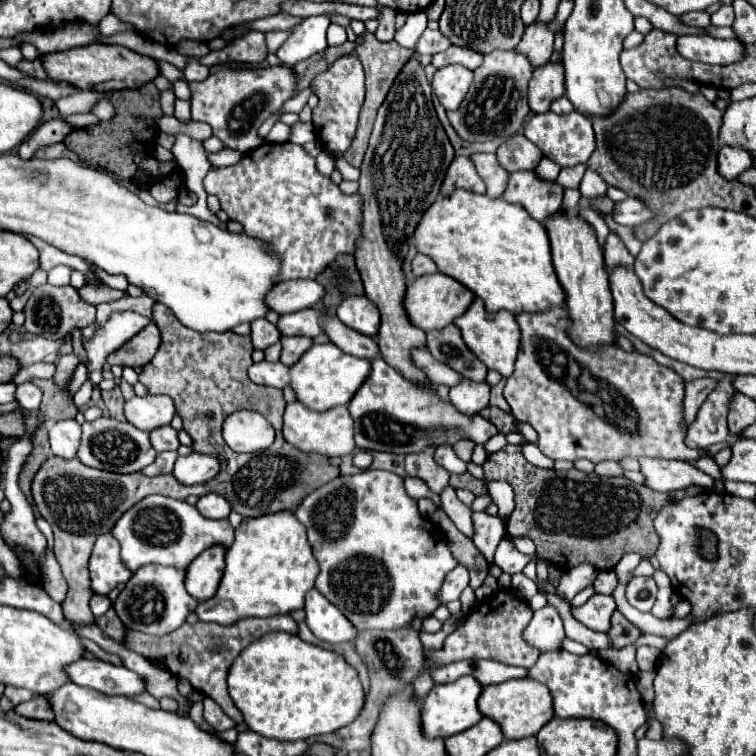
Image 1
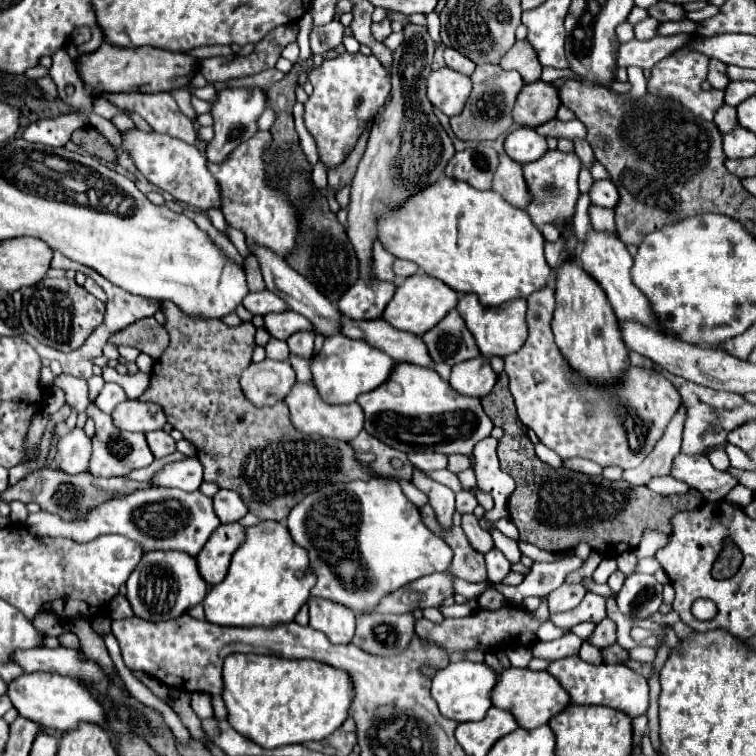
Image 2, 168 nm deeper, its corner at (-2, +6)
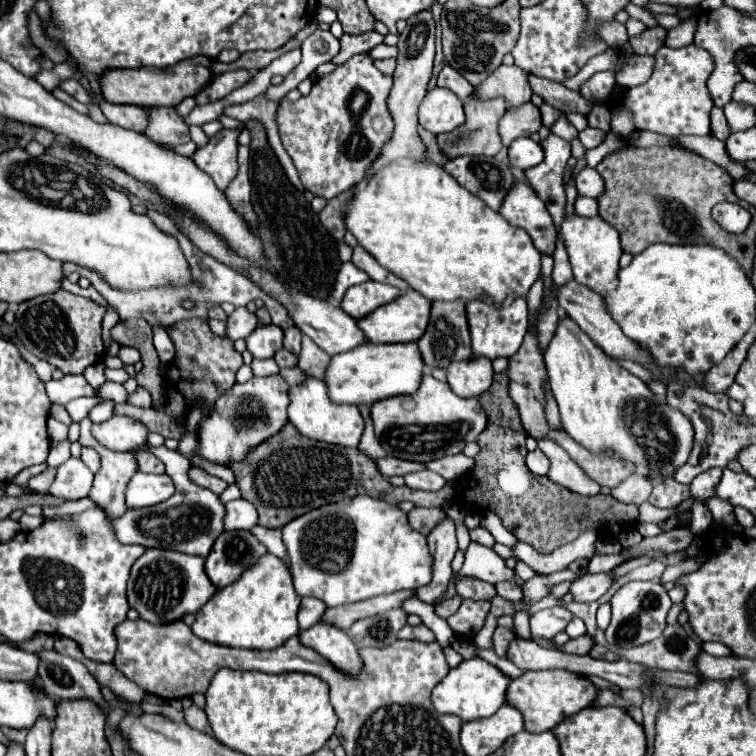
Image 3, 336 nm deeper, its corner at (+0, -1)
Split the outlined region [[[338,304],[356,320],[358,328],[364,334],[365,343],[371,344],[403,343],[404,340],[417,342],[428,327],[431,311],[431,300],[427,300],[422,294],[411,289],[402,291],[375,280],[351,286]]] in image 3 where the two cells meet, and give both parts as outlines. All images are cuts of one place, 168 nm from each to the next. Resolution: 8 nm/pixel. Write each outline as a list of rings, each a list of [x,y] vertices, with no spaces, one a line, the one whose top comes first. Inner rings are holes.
[[[368,280],[363,284],[351,286],[344,293],[341,302],[338,302],[340,308],[354,320],[369,316],[370,312],[374,312],[376,308],[401,296],[403,291],[385,284],[383,282],[375,282]]]
[[[409,289],[403,291],[403,294],[392,302],[379,306],[374,312],[370,312],[369,316],[356,320],[356,324],[364,334],[365,343],[393,344],[403,343],[404,340],[417,342],[417,339],[423,336],[428,327],[430,311],[431,300],[427,300],[422,294]]]

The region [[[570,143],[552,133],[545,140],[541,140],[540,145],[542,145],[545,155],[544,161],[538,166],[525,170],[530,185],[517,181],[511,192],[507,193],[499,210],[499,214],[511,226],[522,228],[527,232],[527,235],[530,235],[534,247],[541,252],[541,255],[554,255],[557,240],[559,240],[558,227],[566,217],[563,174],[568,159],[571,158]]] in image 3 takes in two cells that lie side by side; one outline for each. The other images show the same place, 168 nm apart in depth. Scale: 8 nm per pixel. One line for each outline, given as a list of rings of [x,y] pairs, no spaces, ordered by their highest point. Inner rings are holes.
[[[551,133],[540,142],[544,150],[544,161],[538,166],[525,170],[527,180],[530,181],[529,186],[544,202],[556,227],[560,227],[566,217],[563,174],[568,159],[571,158],[570,143]]]
[[[517,181],[503,200],[499,214],[511,226],[526,231],[541,255],[554,255],[559,229],[531,186]]]

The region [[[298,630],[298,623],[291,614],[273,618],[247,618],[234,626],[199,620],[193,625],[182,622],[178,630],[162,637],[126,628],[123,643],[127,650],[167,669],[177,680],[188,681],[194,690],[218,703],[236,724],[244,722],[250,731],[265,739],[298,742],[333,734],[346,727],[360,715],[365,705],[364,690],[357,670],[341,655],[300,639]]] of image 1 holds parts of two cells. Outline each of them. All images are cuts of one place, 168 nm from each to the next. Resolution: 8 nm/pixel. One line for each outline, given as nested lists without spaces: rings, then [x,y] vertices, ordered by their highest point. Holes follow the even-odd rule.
[[[291,614],[276,615],[273,618],[247,618],[234,624],[234,626],[222,626],[218,623],[199,620],[193,625],[182,622],[178,630],[162,637],[126,628],[123,643],[127,650],[138,653],[143,659],[156,664],[160,668],[167,669],[177,680],[185,679],[188,681],[194,690],[202,692],[203,696],[210,697],[218,703],[222,711],[237,724],[243,723],[243,717],[241,711],[234,706],[234,701],[229,695],[227,676],[230,666],[246,647],[254,641],[258,641],[267,633],[283,632],[297,636],[298,630],[298,623]]]
[[[269,632],[246,647],[230,666],[229,695],[254,734],[277,742],[309,741],[352,723],[365,705],[357,670],[345,659],[295,635]]]

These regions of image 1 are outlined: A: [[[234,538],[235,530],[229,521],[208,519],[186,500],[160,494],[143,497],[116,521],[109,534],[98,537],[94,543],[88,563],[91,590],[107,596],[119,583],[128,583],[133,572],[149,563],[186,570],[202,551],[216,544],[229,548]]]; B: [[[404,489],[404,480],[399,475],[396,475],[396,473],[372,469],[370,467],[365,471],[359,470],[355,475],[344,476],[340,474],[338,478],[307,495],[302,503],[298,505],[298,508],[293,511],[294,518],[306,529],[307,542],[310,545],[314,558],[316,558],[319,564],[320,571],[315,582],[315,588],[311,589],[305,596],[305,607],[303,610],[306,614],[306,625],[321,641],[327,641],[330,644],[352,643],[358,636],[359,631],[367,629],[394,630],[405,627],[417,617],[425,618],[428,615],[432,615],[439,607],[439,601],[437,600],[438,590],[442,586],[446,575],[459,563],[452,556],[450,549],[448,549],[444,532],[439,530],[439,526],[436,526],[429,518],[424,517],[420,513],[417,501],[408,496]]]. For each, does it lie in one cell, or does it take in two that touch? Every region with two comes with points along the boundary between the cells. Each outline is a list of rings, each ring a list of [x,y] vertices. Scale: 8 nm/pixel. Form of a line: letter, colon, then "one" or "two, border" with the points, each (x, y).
A: two, border (109, 534), (119, 544), (121, 560), (133, 571)
B: two, border (315, 587), (344, 615), (358, 632)

